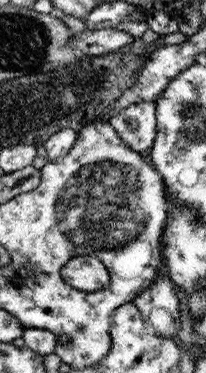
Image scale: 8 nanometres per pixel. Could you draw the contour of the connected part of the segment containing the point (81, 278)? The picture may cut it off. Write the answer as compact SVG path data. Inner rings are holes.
M79 256L66 262L62 275L70 287L77 287L88 294L108 288L111 282L106 266L92 256Z

